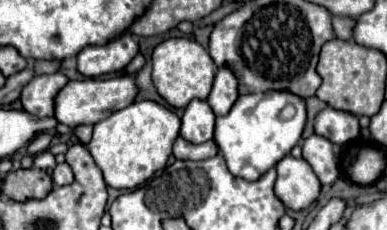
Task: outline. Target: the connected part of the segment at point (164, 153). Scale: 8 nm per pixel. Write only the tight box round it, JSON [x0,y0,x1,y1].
[86,101,180,189]

